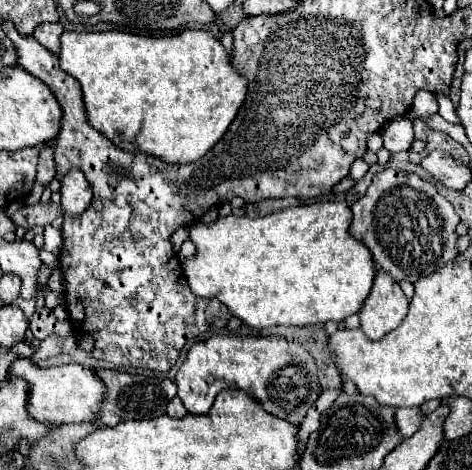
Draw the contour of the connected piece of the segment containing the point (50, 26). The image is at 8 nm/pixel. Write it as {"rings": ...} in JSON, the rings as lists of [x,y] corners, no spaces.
{"rings":[[[43,22],[35,28],[33,36],[37,38],[39,44],[43,44],[47,50],[51,50],[53,54],[59,54],[59,36],[63,32],[63,26],[57,22]]]}

